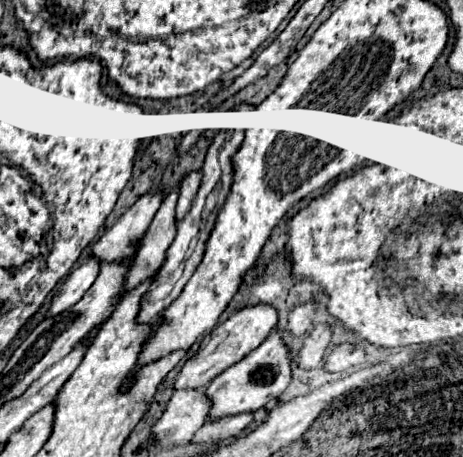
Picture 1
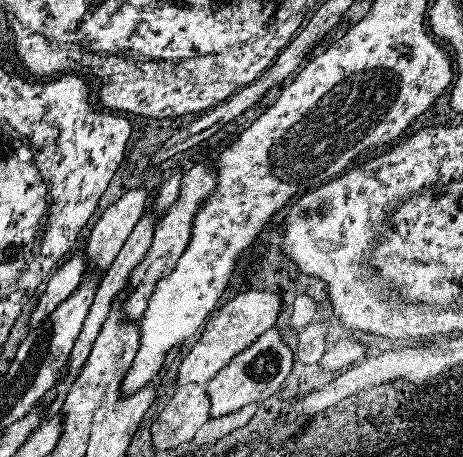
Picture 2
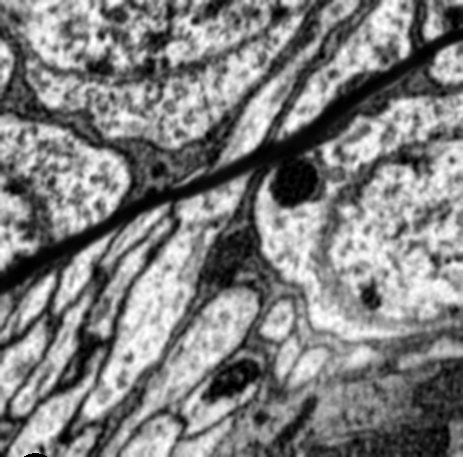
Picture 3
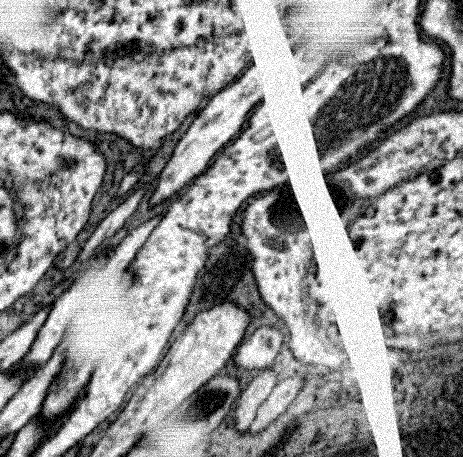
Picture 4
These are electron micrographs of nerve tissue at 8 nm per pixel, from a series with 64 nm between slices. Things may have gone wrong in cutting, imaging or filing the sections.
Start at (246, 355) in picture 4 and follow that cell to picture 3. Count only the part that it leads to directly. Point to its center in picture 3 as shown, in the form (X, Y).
(279, 322)

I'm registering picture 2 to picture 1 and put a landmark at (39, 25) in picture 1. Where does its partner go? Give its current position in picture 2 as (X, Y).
(30, 34)

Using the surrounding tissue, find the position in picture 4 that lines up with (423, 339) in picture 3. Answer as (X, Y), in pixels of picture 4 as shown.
(445, 339)

